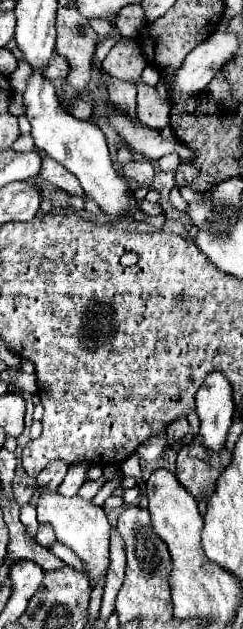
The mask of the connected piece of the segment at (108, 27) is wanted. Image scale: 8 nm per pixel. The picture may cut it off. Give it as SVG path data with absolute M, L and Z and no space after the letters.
M90 19L90 25L92 25L92 29L94 29L98 35L102 35L102 37L108 37L108 35L114 33L114 25L108 23L108 21L104 21L104 19Z

